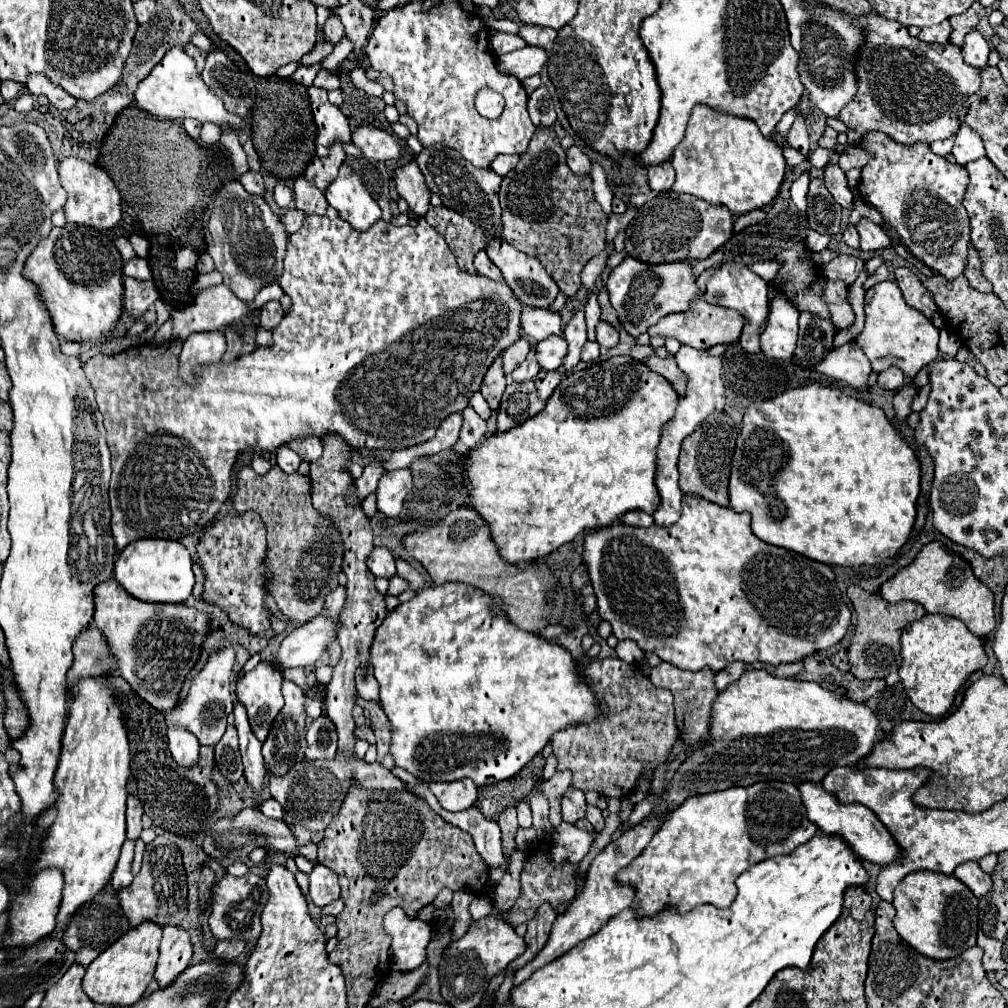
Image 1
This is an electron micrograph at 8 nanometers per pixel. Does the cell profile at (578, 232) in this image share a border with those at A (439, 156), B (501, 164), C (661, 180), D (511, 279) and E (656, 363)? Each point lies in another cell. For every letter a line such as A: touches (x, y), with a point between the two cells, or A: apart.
A: touches (500, 207)
B: touches (513, 168)
C: apart
D: touches (536, 258)
E: apart

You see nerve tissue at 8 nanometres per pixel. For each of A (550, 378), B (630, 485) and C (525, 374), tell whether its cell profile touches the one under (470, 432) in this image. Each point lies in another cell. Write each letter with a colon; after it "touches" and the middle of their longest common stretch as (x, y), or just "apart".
A: apart
B: touches (476, 445)
C: apart

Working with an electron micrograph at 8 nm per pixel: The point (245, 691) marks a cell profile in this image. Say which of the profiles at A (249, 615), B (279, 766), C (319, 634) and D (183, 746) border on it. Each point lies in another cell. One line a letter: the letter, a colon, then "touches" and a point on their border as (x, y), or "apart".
A: apart
B: touches (278, 711)
C: touches (275, 667)
D: apart

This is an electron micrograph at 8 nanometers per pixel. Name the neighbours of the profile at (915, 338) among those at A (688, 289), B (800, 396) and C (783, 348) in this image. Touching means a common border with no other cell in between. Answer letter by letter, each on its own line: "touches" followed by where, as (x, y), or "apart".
A: apart
B: apart
C: apart

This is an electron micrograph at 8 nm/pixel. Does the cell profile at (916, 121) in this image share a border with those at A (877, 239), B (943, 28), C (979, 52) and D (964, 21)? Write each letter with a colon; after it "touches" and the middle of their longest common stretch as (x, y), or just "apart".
A: apart
B: touches (931, 42)
C: touches (966, 61)
D: touches (955, 45)

